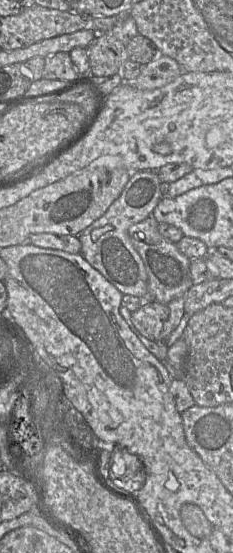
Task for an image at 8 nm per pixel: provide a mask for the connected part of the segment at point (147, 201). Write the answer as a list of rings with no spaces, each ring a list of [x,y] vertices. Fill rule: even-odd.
[[[157,170],[132,172],[121,195],[106,213],[79,235],[82,245],[81,255],[123,295],[148,299],[148,275],[141,256],[132,244],[129,228],[152,216],[162,199],[160,185]]]

